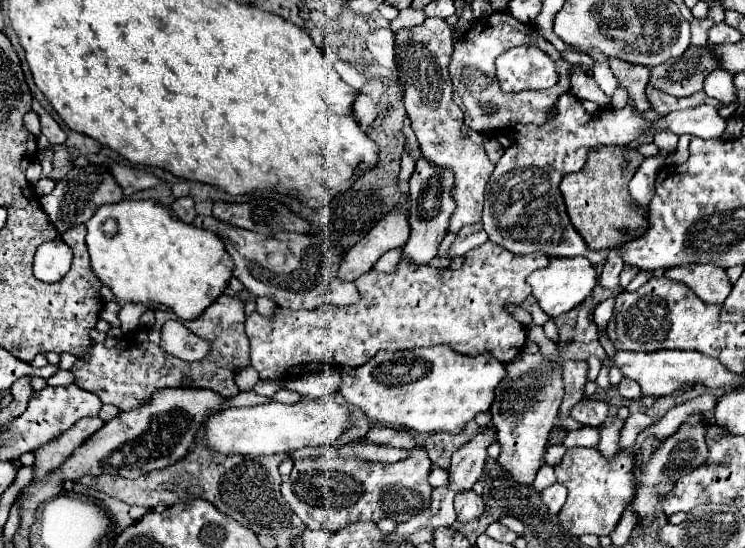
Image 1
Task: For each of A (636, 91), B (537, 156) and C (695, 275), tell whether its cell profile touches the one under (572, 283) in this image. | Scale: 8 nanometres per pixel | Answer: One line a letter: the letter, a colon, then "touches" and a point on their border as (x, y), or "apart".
A: apart
B: touches (575, 257)
C: apart

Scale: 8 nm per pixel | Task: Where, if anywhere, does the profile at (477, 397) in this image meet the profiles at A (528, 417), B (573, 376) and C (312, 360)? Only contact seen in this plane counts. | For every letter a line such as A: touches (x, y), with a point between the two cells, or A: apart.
A: touches (497, 385)
B: apart
C: touches (434, 345)

